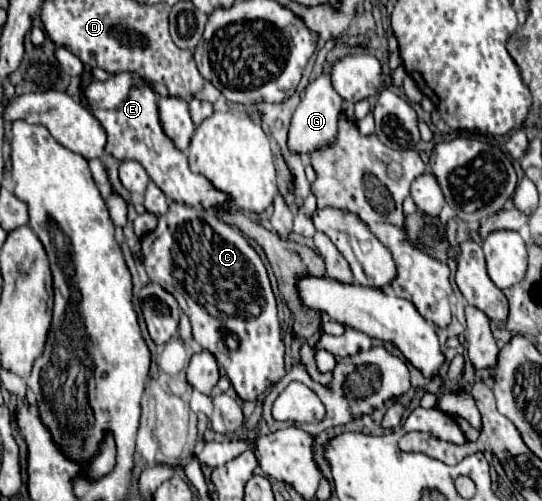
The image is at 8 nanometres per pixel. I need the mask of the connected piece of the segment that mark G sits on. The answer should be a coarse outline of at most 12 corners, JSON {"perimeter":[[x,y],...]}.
{"perimeter":[[321,73],[289,127],[289,147],[311,153],[337,135],[343,99]]}

